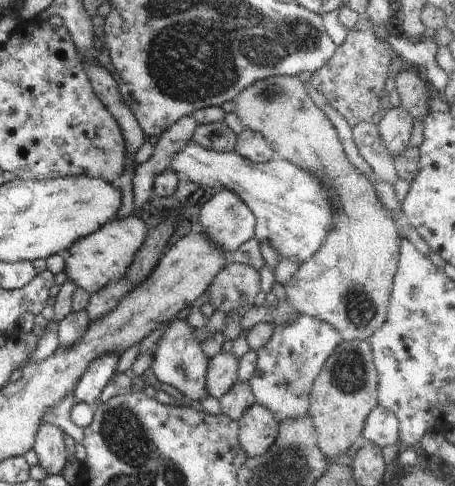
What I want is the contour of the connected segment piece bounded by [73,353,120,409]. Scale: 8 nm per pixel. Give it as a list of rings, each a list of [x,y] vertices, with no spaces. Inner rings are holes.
[[[107,353],[89,365],[85,375],[80,378],[79,384],[73,392],[76,405],[84,403],[90,405],[93,409],[98,407],[97,399],[110,379],[116,375],[119,358],[118,353]]]

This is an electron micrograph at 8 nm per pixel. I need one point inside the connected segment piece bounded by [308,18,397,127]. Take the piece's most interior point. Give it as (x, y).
(353, 82)

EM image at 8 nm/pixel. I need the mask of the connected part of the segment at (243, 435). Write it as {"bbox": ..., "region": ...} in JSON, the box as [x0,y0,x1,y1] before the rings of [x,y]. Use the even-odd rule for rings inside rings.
{"bbox":[238,403,279,457],"region":[[[255,403],[238,420],[239,442],[248,457],[260,457],[278,440],[279,424],[264,407]]]}

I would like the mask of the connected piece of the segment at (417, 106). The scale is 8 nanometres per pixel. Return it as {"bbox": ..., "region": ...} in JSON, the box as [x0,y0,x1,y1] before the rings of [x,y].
{"bbox":[395,67,431,120],"region":[[[413,67],[402,69],[395,77],[395,90],[400,94],[401,106],[414,120],[422,120],[428,111],[428,94],[431,85]]]}

